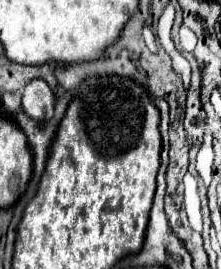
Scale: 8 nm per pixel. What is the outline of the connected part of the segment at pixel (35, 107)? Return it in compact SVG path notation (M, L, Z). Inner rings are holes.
M33 79L23 89L23 111L37 121L47 121L55 111L55 95L43 79Z

